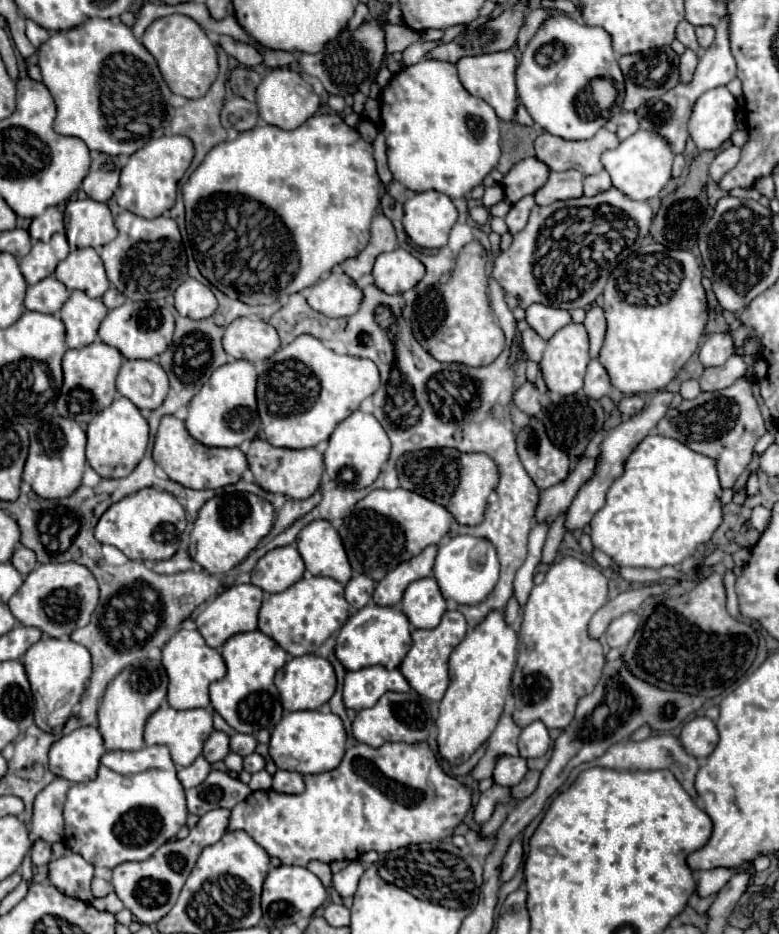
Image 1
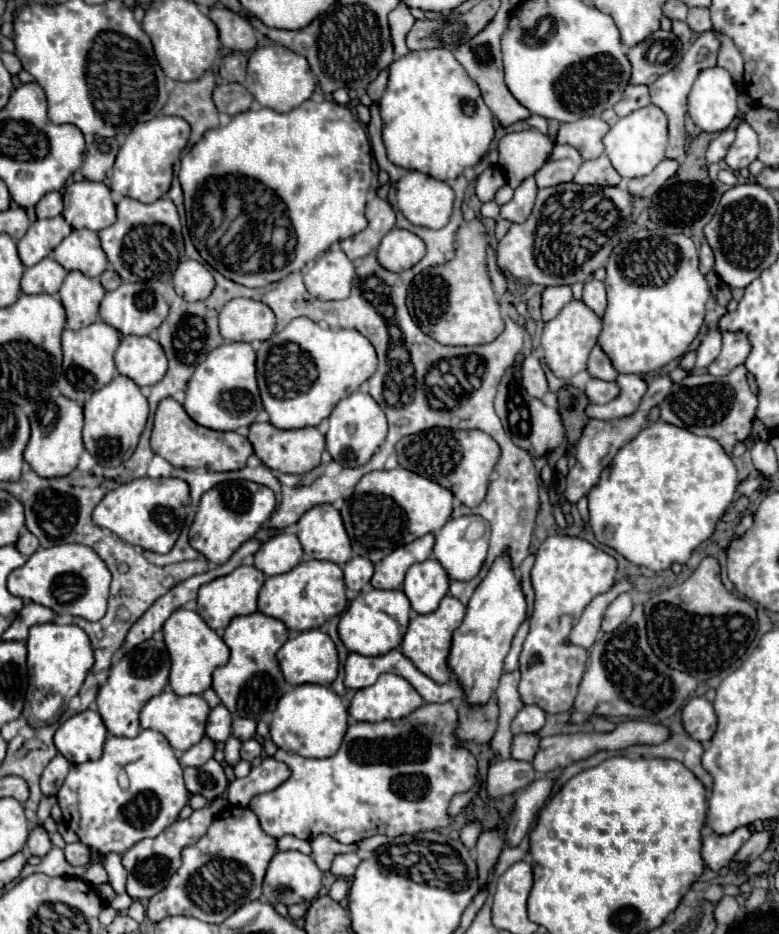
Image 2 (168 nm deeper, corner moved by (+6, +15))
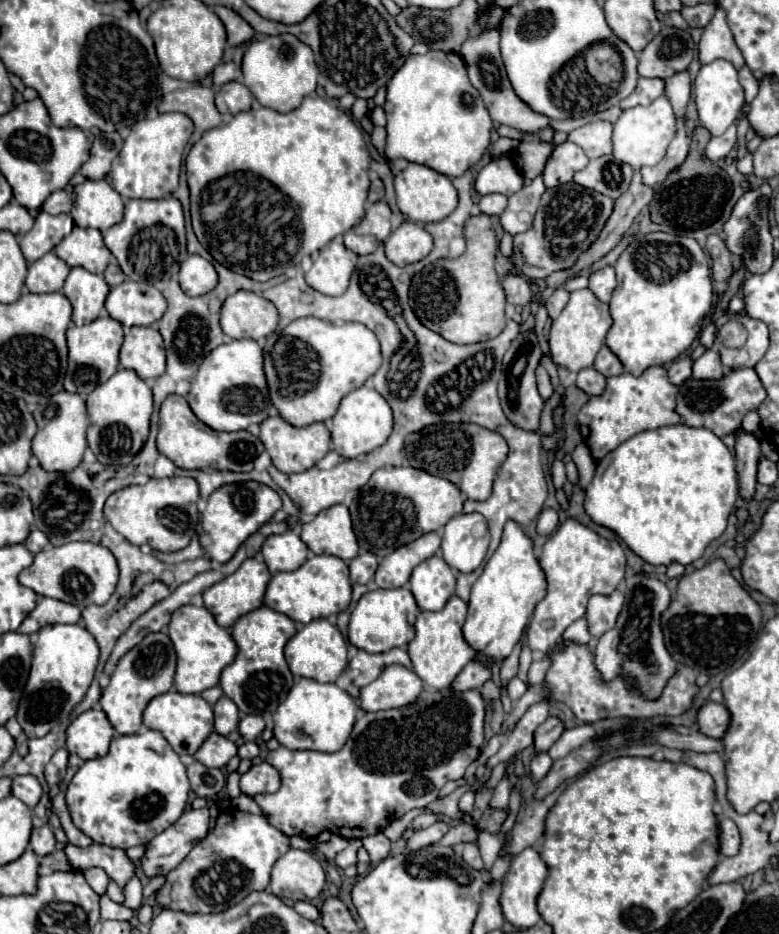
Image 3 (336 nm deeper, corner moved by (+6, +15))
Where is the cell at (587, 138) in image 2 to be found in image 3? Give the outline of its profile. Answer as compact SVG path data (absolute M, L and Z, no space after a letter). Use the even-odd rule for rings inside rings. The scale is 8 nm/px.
M606 120L588 122L568 134L568 140L584 148L588 158L612 154L612 124Z

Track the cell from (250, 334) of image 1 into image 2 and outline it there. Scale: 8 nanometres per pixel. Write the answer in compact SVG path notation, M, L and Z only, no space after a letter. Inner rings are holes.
M234 298L220 312L220 334L230 342L268 340L274 332L274 312L256 300Z

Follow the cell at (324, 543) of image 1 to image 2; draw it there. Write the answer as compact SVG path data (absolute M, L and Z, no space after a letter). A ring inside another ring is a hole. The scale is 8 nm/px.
M318 504L304 512L296 524L296 536L310 558L330 560L342 566L352 556L342 518L330 504Z

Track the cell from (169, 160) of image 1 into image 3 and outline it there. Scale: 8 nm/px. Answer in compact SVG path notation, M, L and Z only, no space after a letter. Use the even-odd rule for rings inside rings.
M182 112L158 114L152 120L140 120L132 126L130 136L124 140L124 146L118 154L118 160L112 164L112 186L122 198L164 198L178 190L178 176L182 166L182 150L194 132L192 120Z

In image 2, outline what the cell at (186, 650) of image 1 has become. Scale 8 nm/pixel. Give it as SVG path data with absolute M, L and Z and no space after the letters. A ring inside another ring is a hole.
M178 608L164 624L164 644L170 654L170 688L178 696L190 696L190 694L202 694L212 684L212 672L214 668L228 662L230 650L224 644L224 640L204 624L204 620L194 610Z

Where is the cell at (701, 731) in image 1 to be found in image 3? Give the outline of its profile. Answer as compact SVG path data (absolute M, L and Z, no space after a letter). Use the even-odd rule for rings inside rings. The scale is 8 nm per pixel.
M708 702L698 710L700 732L712 738L722 738L730 726L730 712L724 704Z

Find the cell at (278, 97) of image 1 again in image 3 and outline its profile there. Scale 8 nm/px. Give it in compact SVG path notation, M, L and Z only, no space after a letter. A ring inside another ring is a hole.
M278 34L250 42L242 58L242 74L246 88L262 106L276 112L290 112L316 90L318 68L308 44L298 40L294 34Z

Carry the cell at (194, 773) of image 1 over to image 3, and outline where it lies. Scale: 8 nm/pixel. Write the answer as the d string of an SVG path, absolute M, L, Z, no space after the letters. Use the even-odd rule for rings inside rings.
M212 732L194 758L208 768L224 768L232 756L236 756L236 744L230 742L226 736Z

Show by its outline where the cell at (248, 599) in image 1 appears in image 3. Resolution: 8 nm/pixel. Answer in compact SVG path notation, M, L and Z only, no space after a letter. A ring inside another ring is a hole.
M248 558L234 574L230 574L222 582L210 586L208 590L204 590L204 606L216 616L216 622L222 628L230 628L240 616L244 616L244 614L262 606L264 592L266 592L266 586L268 586L270 578L272 576L270 576L270 570L268 570L264 560Z

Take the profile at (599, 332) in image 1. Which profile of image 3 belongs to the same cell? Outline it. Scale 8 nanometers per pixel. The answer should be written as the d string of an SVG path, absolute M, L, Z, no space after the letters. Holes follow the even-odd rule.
M604 266L604 268L596 270L596 272L590 276L588 288L596 294L598 300L610 302L610 294L612 294L612 290L616 288L616 272L614 272L614 266Z

